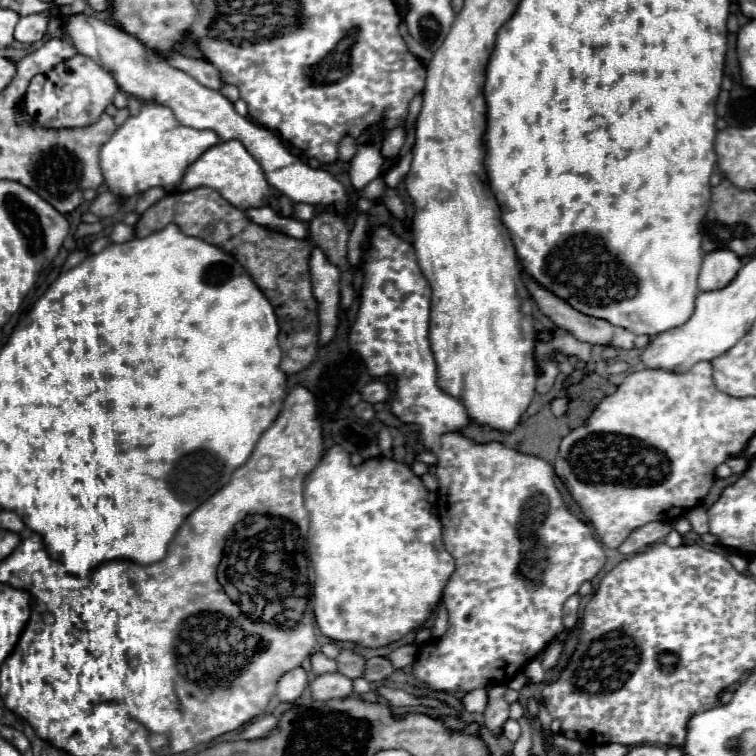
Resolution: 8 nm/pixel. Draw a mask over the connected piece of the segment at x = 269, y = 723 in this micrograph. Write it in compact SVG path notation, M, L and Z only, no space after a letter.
M264 714L264 716L256 718L254 722L250 722L238 738L240 738L240 740L254 740L254 738L262 738L262 736L266 736L266 734L268 734L276 724L278 724L278 718L276 718L274 714Z

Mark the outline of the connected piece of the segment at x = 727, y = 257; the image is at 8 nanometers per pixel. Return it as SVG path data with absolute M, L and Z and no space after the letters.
M714 250L704 256L704 264L698 276L698 288L702 292L722 290L726 288L738 270L742 268L742 260L730 250Z

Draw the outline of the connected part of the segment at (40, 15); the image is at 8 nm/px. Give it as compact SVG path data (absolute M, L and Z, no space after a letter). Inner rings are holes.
M48 10L22 16L22 18L18 20L18 24L16 24L14 38L16 38L18 42L34 44L34 42L42 40L42 36L46 34L48 24L50 24L50 12L48 12Z

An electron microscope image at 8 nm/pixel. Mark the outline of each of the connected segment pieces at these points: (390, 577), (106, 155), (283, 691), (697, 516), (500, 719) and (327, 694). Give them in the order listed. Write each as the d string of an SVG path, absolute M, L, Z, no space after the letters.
M334 444L324 458L320 460L320 464L304 478L304 506L310 514L310 536L308 536L308 544L310 544L310 562L316 574L316 582L314 582L314 618L316 624L320 628L320 632L334 640L334 642L354 642L358 646L364 648L380 648L386 644L392 644L396 640L400 640L402 636L406 636L410 630L420 628L432 614L432 610L436 608L442 590L454 570L454 558L446 552L444 544L442 544L442 526L438 516L432 514L430 504L428 504L428 490L424 488L422 480L410 470L408 464L404 462L396 462L392 458L370 458L366 462L362 462L360 466L352 466L350 462L350 454Z
M144 100L138 114L128 116L128 120L118 126L112 138L100 150L100 168L110 190L116 194L134 196L146 192L148 188L160 186L164 190L176 190L184 170L204 154L204 150L218 144L220 138L212 130L194 130L182 126L172 110L156 104L154 100Z
M294 668L288 674L284 674L278 682L278 698L282 702L296 702L304 688L308 686L308 674L304 668Z
M704 506L692 508L692 510L686 514L686 518L690 520L694 532L698 532L698 534L706 534L706 532L708 532L708 516L706 516L706 508L704 508Z
M488 686L488 708L484 712L484 722L492 734L502 734L504 722L508 720L508 702L504 700L504 686Z
M320 674L310 684L310 694L314 700L334 700L346 698L352 694L352 680L344 678L342 674Z

